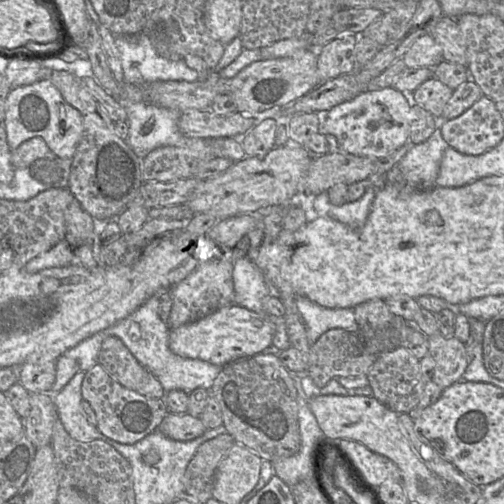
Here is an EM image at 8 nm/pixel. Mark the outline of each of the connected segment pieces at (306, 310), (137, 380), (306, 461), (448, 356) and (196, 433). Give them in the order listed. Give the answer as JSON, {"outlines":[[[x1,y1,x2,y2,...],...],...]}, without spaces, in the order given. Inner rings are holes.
{"outlines":[[[296,296,296,305,311,344,323,333,333,328,359,331,354,308,326,308,301,296]],[[110,336,104,340,98,363,124,387,146,397,165,399,166,391,162,384,133,356,118,337]],[[292,373,292,376,298,392,298,423,301,447,300,450,293,456,271,461,274,468,274,473,290,488,294,487,297,483,303,481,304,479,313,479,316,483,317,489,324,490,322,484,321,463,326,453,331,448,340,448,340,443,337,443,331,438,326,437,319,427,319,424,309,407,309,399,307,399,301,385,302,374]],[[440,333,428,337,428,354,435,361,432,380,442,389,459,382,469,364,465,344,456,337,445,338]],[[169,413,158,427,165,436,177,441,190,441,203,435,208,429,200,417,189,413]]]}

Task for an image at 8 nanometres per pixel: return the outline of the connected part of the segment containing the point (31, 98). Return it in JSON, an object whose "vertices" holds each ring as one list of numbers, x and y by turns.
{"vertices":[[48,79,10,90,3,125,11,150,15,150,31,138,39,137,61,159,73,158,83,132,80,112,64,100,59,90]]}

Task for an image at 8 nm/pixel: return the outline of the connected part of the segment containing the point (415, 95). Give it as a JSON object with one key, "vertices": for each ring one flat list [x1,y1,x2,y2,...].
{"vertices":[[433,75,409,94,412,103,421,106,436,118,441,114,452,96,453,90]]}

